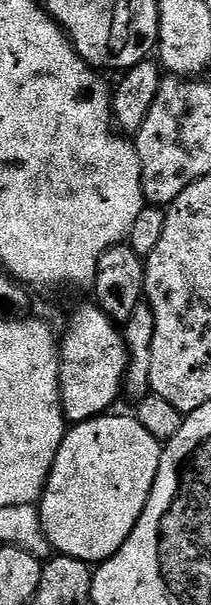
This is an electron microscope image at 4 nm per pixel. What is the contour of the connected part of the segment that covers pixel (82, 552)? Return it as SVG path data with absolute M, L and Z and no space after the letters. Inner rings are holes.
M114 414L98 415L67 430L37 504L51 548L91 565L110 559L128 541L148 505L162 460L163 444L133 414Z

